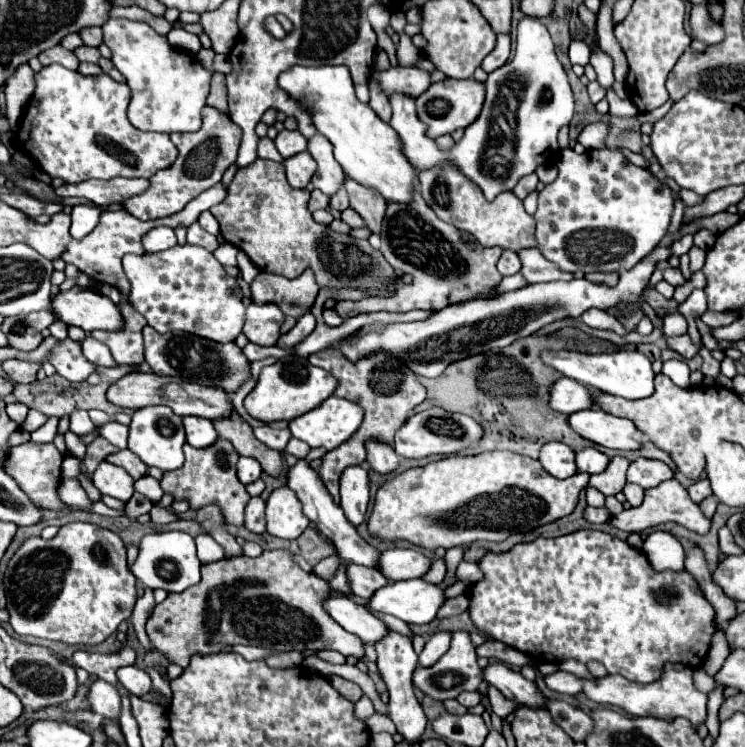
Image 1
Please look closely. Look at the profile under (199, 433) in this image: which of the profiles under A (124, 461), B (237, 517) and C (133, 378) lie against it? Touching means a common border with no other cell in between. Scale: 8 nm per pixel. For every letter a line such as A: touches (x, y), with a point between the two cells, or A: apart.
A: apart
B: touches (202, 447)
C: touches (198, 416)

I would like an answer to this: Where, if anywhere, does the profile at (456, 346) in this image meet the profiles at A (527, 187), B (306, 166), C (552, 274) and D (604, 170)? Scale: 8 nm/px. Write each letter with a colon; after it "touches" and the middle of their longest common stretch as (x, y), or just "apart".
A: apart
B: apart
C: touches (552, 281)
D: touches (642, 259)

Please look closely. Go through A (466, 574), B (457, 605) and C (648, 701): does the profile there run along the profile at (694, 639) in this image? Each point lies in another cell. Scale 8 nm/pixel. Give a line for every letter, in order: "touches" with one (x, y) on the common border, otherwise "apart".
A: touches (481, 572)
B: touches (468, 602)
C: touches (656, 678)

